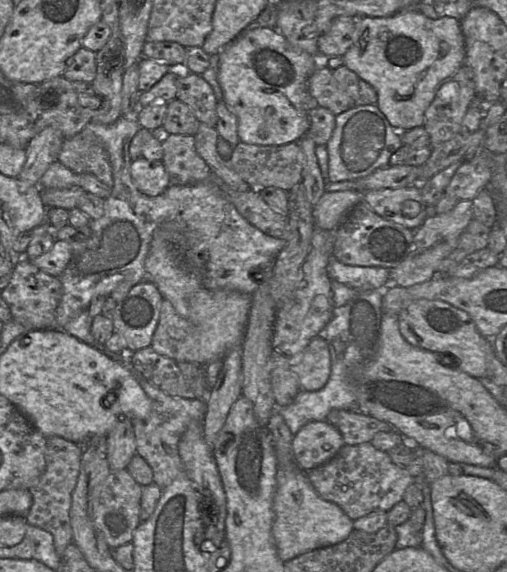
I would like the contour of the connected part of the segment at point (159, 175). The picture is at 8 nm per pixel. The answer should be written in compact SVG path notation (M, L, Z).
M142 157L132 160L130 173L136 188L150 197L160 195L170 185L169 175L160 161L148 161Z

